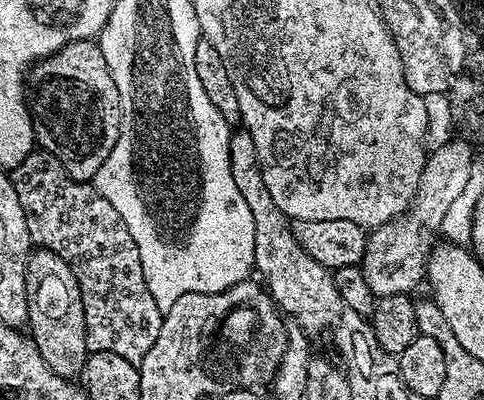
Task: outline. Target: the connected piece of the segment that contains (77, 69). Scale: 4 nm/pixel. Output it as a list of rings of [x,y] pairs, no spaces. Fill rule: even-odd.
[[[89,39],[66,44],[60,52],[54,52],[52,56],[47,56],[34,65],[29,73],[29,107],[31,118],[35,121],[38,147],[55,155],[64,164],[72,179],[94,181],[97,170],[105,166],[113,146],[117,146],[123,132],[123,100],[98,43]]]

